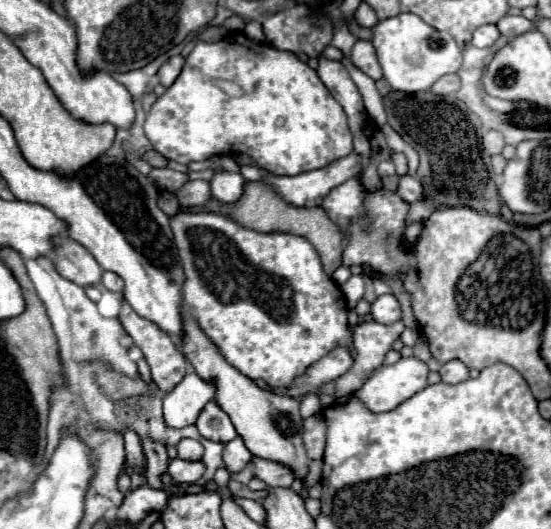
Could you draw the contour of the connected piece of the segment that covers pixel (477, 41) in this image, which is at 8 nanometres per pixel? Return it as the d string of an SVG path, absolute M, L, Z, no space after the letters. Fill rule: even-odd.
M486 24L486 26L480 26L474 30L470 44L476 48L490 48L490 46L494 46L494 42L498 38L500 38L498 28L494 24Z

